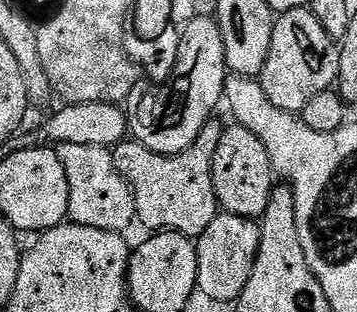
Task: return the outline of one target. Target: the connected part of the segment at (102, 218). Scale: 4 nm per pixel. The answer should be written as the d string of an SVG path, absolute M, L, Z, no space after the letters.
M58 143L57 153L61 168L65 168L65 180L69 180L69 208L67 217L78 226L101 228L101 232L123 234L136 221L135 201L131 185L117 172L108 147L97 148L93 144Z

